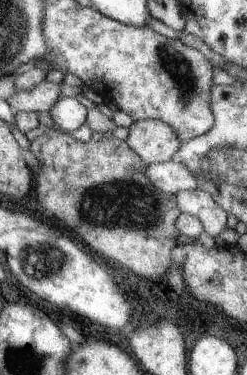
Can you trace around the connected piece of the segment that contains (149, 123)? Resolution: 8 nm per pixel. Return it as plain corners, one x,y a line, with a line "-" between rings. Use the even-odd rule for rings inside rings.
156,119
135,120
129,127
126,142
147,165
176,158
183,143
170,125

